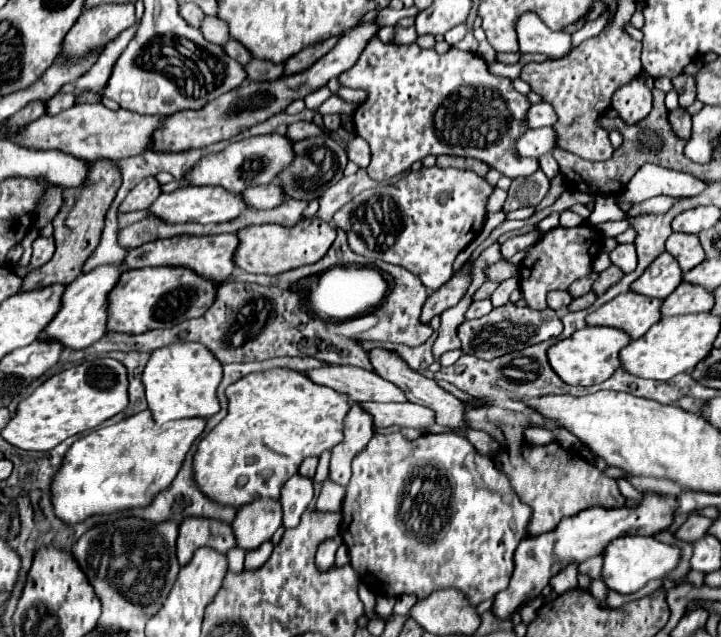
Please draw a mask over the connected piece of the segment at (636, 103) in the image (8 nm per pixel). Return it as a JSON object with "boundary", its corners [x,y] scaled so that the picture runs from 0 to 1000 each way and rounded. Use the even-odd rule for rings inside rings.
{"boundary":[[[889,111],[886,121],[875,124],[875,130],[867,130],[864,137],[859,137],[859,143],[853,143],[847,155],[850,171],[856,171],[859,184],[872,196],[886,193],[903,174],[906,149],[895,127],[897,127],[897,115]]]}

